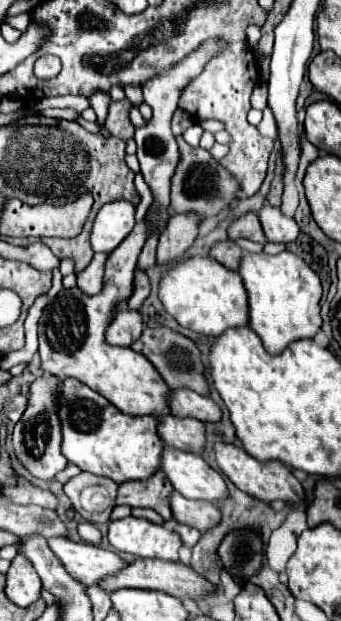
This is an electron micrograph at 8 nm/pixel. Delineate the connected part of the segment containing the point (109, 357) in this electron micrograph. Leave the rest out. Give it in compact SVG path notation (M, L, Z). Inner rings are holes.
M148 218L136 222L134 230L122 240L122 244L110 254L106 262L104 274L104 290L96 296L86 296L82 290L62 290L46 308L40 318L40 356L42 356L42 370L60 378L74 376L82 380L86 386L102 394L108 402L112 402L120 412L128 416L166 416L170 414L168 398L170 388L162 382L162 376L150 366L150 362L130 350L130 348L116 348L106 344L104 332L110 324L112 310L120 300L128 300L132 292L134 268L138 254L150 234L152 226Z

